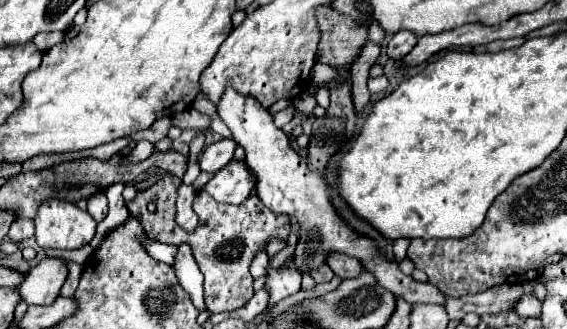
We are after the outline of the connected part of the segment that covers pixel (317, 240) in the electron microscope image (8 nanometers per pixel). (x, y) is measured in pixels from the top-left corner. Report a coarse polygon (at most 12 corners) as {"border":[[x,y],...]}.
{"border":[[227,88],[219,116],[245,148],[259,200],[299,220],[295,268],[357,258],[405,302],[441,304],[335,212],[321,174],[255,102]]}

